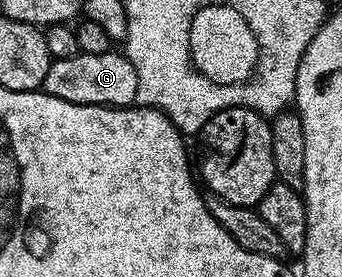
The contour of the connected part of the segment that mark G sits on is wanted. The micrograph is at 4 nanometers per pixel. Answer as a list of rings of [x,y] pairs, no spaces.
[[[114,49],[106,50],[103,54],[74,54],[68,58],[56,58],[51,63],[49,72],[42,84],[42,91],[49,96],[57,96],[57,100],[69,100],[73,104],[86,106],[109,106],[112,108],[131,108],[136,105],[137,72],[127,59],[126,53],[115,54]]]

